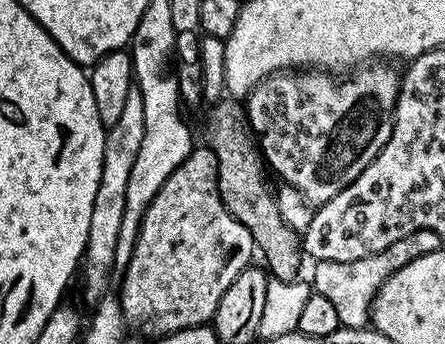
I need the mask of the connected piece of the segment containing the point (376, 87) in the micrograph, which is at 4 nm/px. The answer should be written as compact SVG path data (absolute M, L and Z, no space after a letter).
M372 63L367 67L360 67L355 70L345 81L335 81L333 74L328 71L284 71L279 75L273 75L267 78L261 86L252 90L246 99L246 108L248 110L248 122L252 125L252 132L256 134L256 140L260 143L260 152L264 154L264 160L270 166L271 172L280 176L279 180L283 183L293 185L306 201L313 206L319 207L327 204L329 200L336 194L343 191L348 185L354 183L356 179L364 171L366 167L370 167L370 163L374 163L374 159L386 147L386 143L392 134L392 125L396 122L396 101L400 98L401 74L395 73L388 63Z

